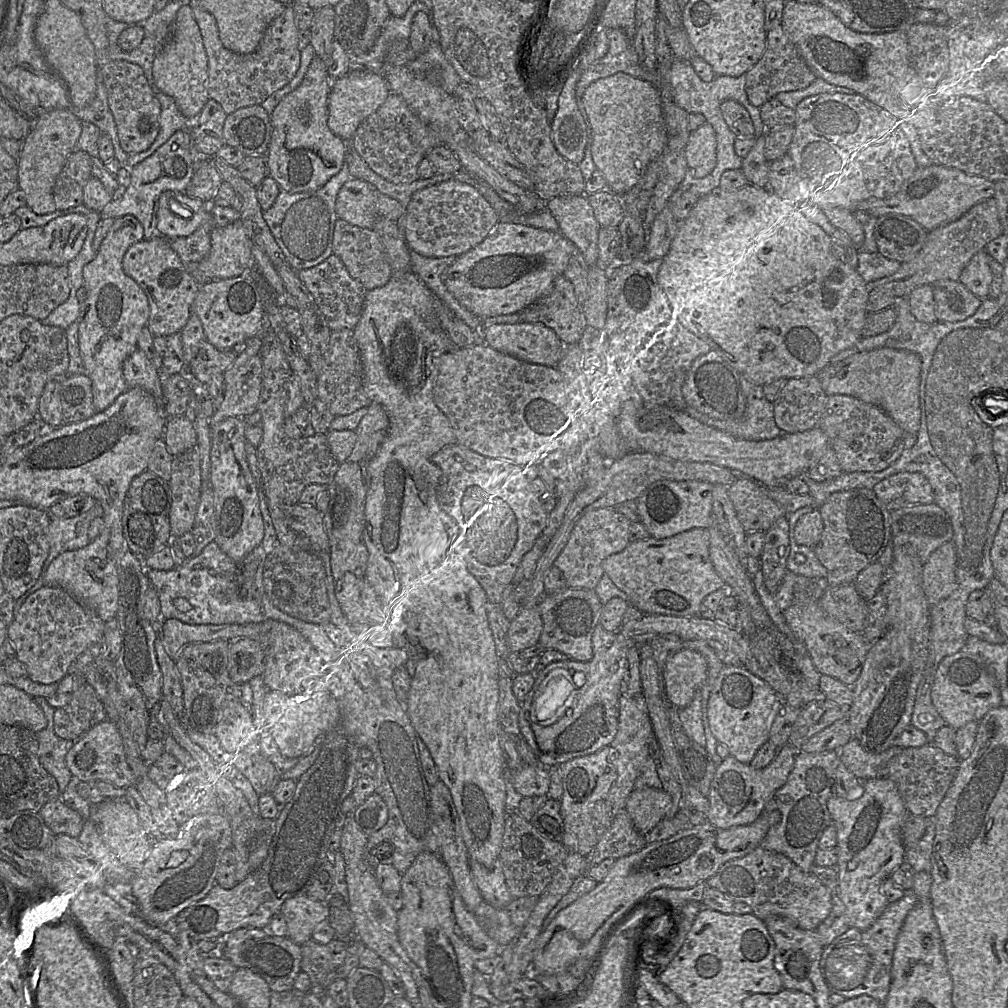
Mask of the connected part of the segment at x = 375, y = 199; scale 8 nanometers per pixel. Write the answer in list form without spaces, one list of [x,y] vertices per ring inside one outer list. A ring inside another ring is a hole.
[[[349,179],[340,189],[336,201],[336,213],[339,219],[354,226],[372,229],[380,219],[397,221],[403,215],[401,204],[377,190],[377,188],[360,179]]]

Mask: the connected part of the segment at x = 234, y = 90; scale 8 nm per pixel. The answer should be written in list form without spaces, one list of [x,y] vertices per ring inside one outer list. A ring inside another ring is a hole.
[[[286,6],[282,14],[271,21],[257,48],[248,54],[239,54],[225,48],[219,38],[214,16],[199,8],[192,10],[208,59],[208,97],[218,102],[227,115],[241,108],[261,105],[296,75],[301,51],[298,49],[299,30],[295,25],[292,6]]]

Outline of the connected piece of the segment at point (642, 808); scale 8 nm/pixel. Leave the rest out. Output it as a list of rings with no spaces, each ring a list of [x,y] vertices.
[[[644,787],[630,793],[625,810],[635,829],[646,834],[666,817],[671,802],[671,796],[663,789]]]

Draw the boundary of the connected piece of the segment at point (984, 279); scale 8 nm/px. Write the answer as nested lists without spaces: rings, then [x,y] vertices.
[[[986,249],[977,252],[970,259],[958,280],[980,299],[988,297],[992,274]]]

